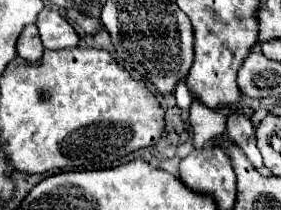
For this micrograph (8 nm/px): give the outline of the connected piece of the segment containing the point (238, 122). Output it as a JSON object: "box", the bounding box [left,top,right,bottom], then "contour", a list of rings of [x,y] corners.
{"box":[226,109,262,169],"contour":[[[230,109],[226,115],[226,127],[228,127],[228,135],[230,139],[234,139],[234,143],[246,153],[246,157],[250,159],[250,163],[260,169],[262,167],[262,155],[256,147],[256,137],[254,135],[254,127],[250,123],[250,119],[242,113],[238,113],[236,109]]]}

